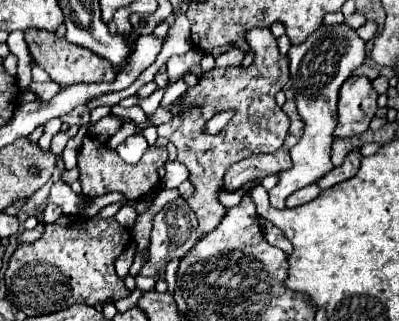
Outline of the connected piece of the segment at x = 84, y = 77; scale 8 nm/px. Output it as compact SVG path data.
M26 29L24 39L28 43L32 61L36 65L40 65L50 75L50 79L62 87L74 85L74 83L102 83L102 81L110 83L116 79L116 71L114 71L112 63L104 61L102 57L96 57L96 53L92 53L80 45L72 45L66 39L58 39L54 33L40 31L40 29Z

